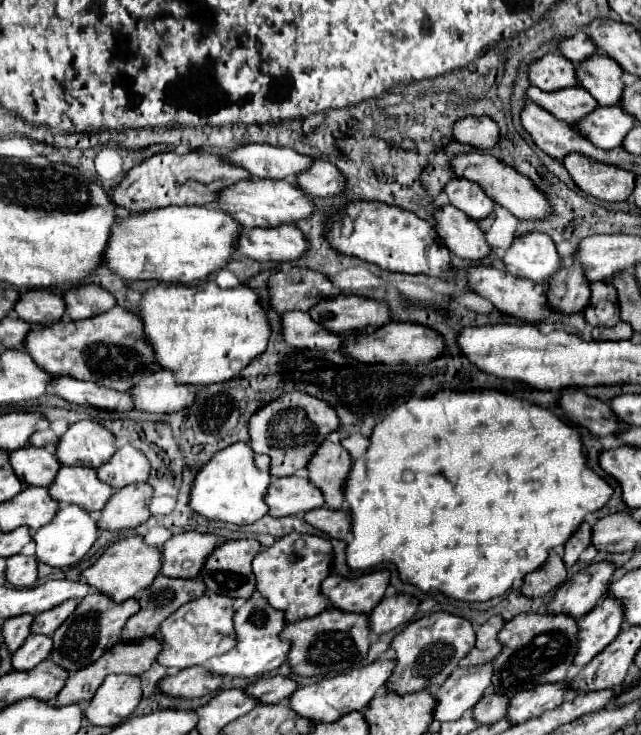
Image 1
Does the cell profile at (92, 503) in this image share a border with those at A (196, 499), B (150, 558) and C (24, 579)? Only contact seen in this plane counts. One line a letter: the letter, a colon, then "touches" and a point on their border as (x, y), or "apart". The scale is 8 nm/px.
A: apart
B: apart
C: apart

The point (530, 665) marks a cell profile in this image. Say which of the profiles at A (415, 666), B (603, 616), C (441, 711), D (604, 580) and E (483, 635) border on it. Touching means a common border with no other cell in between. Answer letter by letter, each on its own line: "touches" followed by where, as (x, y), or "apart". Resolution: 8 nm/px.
A: apart
B: touches (578, 641)
C: touches (492, 675)
D: touches (564, 612)
E: touches (500, 641)

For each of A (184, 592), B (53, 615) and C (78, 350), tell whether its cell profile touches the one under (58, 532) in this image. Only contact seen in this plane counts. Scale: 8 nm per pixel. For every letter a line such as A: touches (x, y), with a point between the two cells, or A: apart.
A: apart
B: apart
C: apart

